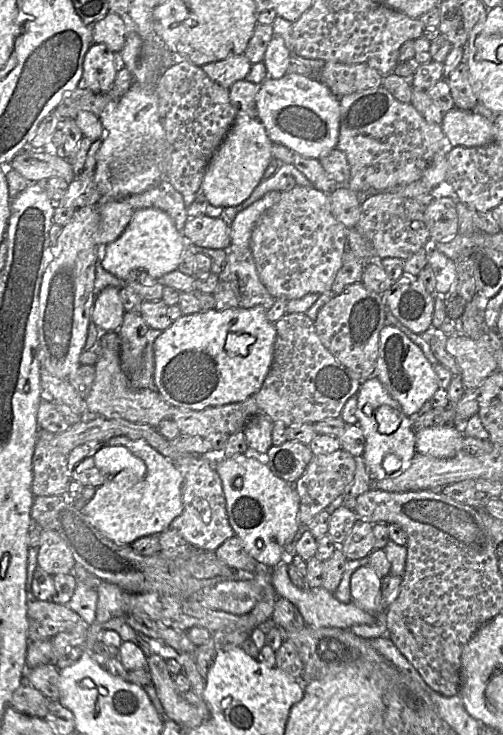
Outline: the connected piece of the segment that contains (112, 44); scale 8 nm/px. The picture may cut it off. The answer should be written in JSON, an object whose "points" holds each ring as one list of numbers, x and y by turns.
{"points":[[109,12,103,19,92,24,91,30,94,43,105,44,113,52,123,49,128,32,118,14]]}

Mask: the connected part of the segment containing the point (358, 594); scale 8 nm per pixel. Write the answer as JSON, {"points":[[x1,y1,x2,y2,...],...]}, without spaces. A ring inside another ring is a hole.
{"points":[[370,566,358,568,351,576,350,589,353,603,372,615,385,612,381,601,381,580]]}

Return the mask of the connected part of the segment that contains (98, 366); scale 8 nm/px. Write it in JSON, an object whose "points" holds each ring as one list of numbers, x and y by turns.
{"points":[[102,332,100,335,100,350,95,364,95,379,85,403,90,413,107,419,125,419,130,422,147,424,156,428,165,419,170,419,172,406,168,404,156,389,138,389,131,386,131,382,122,370,120,362,120,338,116,333]]}

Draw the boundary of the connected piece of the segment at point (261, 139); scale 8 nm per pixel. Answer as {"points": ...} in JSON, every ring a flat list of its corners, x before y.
{"points":[[238,111,231,129,209,162,198,193,216,207,227,208,241,204,265,180,264,173,273,159,272,145,260,120]]}

